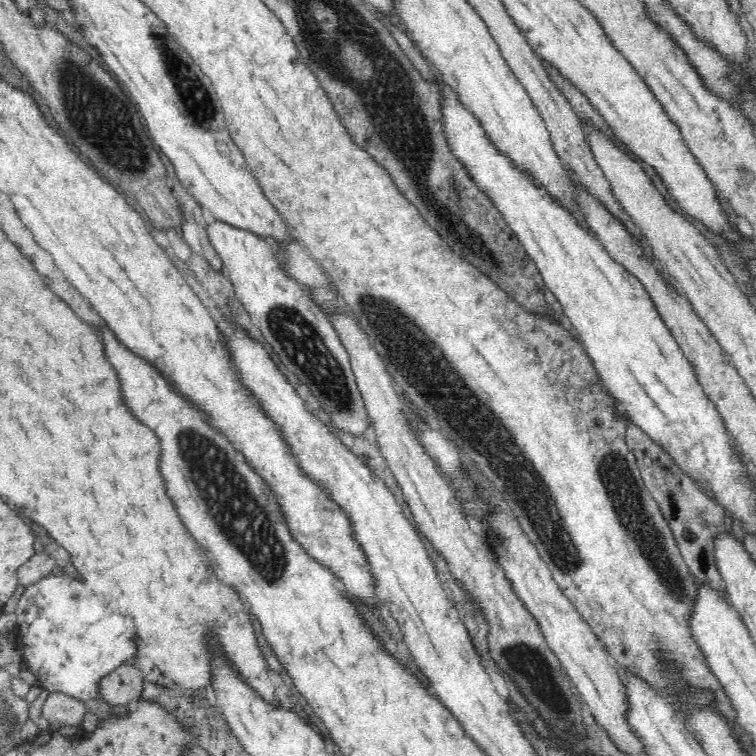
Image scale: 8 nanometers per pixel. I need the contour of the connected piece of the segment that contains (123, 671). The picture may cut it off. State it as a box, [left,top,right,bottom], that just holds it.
[99,662,143,707]

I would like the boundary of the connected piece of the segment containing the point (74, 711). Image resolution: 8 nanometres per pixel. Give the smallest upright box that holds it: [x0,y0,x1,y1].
[42,692,86,732]

